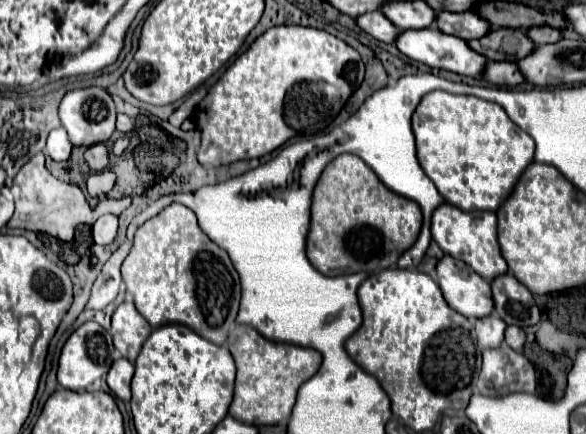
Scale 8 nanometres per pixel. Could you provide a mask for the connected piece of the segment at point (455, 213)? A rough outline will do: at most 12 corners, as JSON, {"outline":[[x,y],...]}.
{"outline":[[435,208],[431,236],[485,280],[507,272],[495,212]]}

